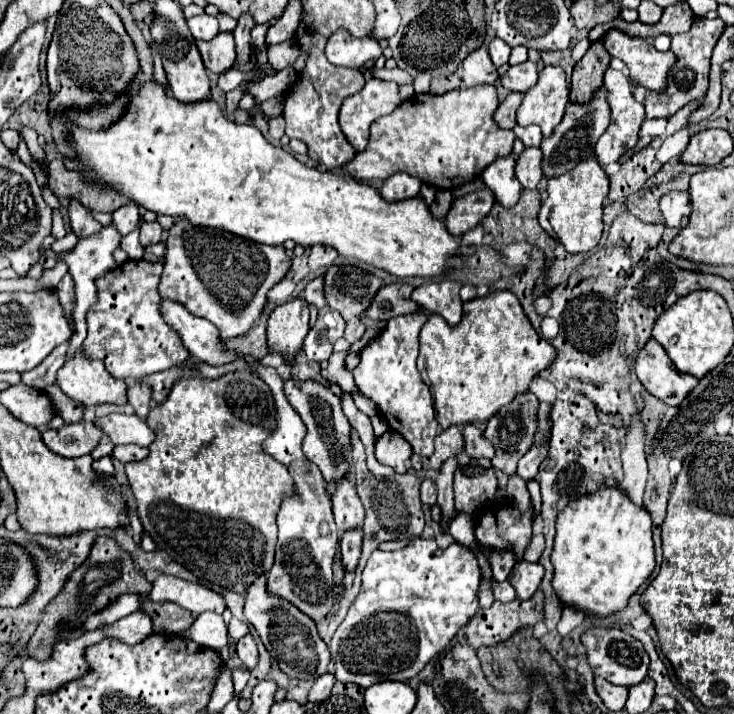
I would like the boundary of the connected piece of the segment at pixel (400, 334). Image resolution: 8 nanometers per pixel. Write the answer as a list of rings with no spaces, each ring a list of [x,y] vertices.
[[[414,312],[388,320],[386,328],[360,352],[360,364],[352,370],[358,390],[376,404],[388,426],[398,432],[406,442],[410,442],[412,454],[420,456],[432,456],[434,438],[438,434],[430,390],[416,370],[418,332],[426,320],[428,316],[424,312]]]

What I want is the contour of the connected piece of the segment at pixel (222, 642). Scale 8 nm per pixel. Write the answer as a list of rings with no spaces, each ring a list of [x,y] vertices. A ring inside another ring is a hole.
[[[202,612],[202,614],[198,614],[194,626],[190,626],[180,636],[190,638],[196,644],[204,644],[206,648],[214,648],[214,650],[220,650],[220,648],[228,646],[226,624],[224,624],[222,616],[214,614],[214,612]]]

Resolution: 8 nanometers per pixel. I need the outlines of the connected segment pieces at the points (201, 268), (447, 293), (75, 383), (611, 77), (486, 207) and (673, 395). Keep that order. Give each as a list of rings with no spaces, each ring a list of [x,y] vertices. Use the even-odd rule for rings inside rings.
[[[186,218],[170,228],[158,294],[166,300],[178,300],[190,314],[210,320],[220,330],[222,340],[242,336],[258,320],[266,304],[266,292],[290,270],[290,258],[282,246],[258,244],[230,232],[220,232],[216,238],[200,236],[204,236],[202,230]]]
[[[442,280],[428,282],[418,286],[412,292],[412,300],[418,302],[426,312],[442,316],[450,326],[456,326],[462,318],[462,300],[460,300],[460,284]]]
[[[82,348],[58,370],[56,384],[84,406],[126,404],[126,384],[112,378],[102,360],[86,358]]]
[[[608,68],[606,74],[604,74],[604,84],[610,90],[608,100],[610,100],[610,108],[612,108],[612,120],[610,120],[608,130],[596,142],[596,156],[598,156],[598,162],[602,166],[606,166],[610,162],[618,162],[622,154],[626,154],[628,150],[632,150],[638,144],[638,132],[640,132],[642,122],[646,118],[644,116],[644,106],[634,100],[630,80],[622,72],[616,72],[616,70]]]
[[[486,186],[472,194],[456,198],[446,216],[448,232],[462,236],[464,232],[476,228],[484,220],[484,216],[490,212],[494,202],[496,202],[494,194],[490,194],[490,190]]]
[[[650,340],[638,354],[636,376],[652,396],[668,406],[678,406],[698,384],[694,376],[682,374],[674,368],[666,350],[662,350],[656,340]]]

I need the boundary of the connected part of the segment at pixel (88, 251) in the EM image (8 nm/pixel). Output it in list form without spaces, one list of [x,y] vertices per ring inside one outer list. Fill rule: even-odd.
[[[106,226],[102,228],[100,232],[96,232],[94,236],[90,238],[82,238],[76,248],[68,254],[64,254],[64,262],[68,264],[68,272],[72,274],[74,282],[76,282],[76,308],[74,308],[74,322],[76,322],[76,330],[74,330],[74,336],[70,340],[70,350],[68,350],[68,358],[76,352],[76,348],[84,342],[86,338],[86,312],[88,308],[94,304],[96,300],[96,286],[94,286],[94,280],[102,274],[106,274],[110,268],[114,268],[114,258],[112,258],[112,252],[116,248],[120,248],[120,242],[122,242],[122,234],[114,228],[114,226]]]

